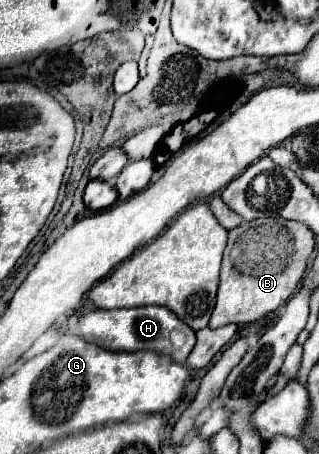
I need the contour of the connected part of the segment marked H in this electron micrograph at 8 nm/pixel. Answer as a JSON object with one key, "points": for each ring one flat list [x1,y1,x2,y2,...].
{"points":[[135,307,135,309,95,309,79,317,75,335,83,337,89,343,99,345,109,351,139,351,153,349,157,353,171,355,177,363,185,363,187,355,195,345,195,331,189,329,173,311,165,307]]}

